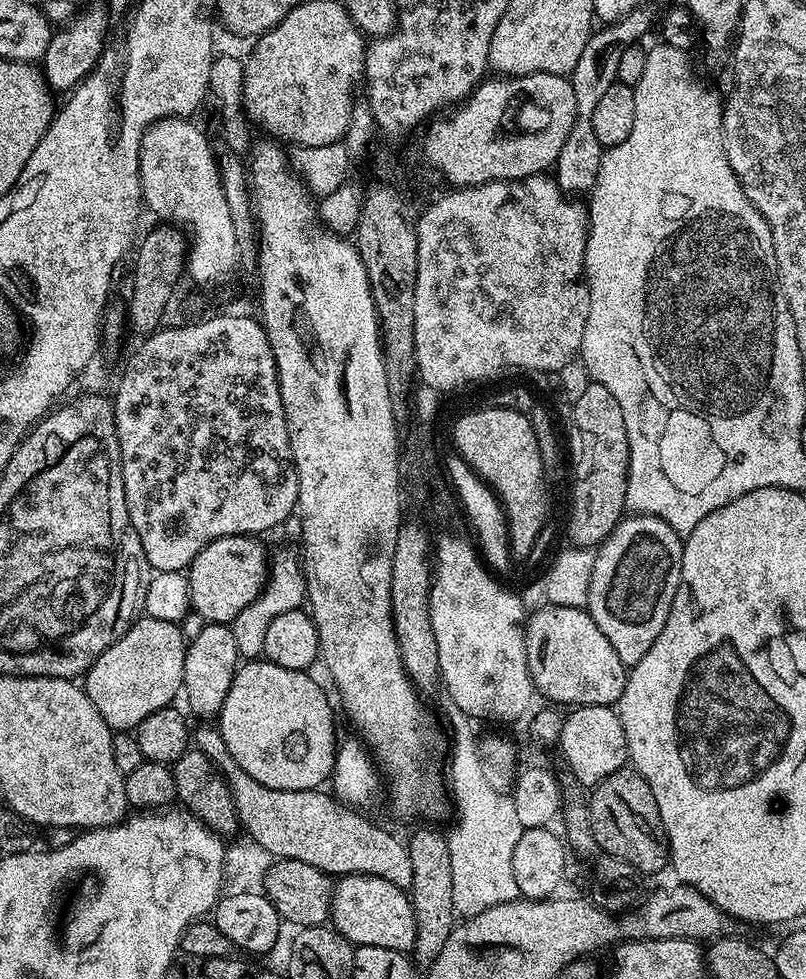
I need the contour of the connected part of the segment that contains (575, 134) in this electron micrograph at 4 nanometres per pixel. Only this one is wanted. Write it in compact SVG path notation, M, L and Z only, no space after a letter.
M647 6L633 10L623 20L605 27L605 32L593 31L592 37L586 42L586 50L582 50L582 58L578 58L578 66L570 74L574 102L576 103L576 121L570 130L570 138L566 138L562 151L558 153L554 165L554 179L556 184L566 194L580 194L576 192L591 193L598 178L598 166L604 157L604 147L594 135L594 106L610 90L610 86L617 83L618 58L622 58L622 50L641 43L640 39L654 28L654 16Z

